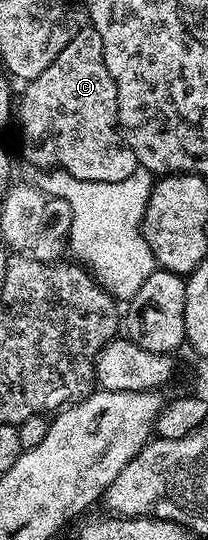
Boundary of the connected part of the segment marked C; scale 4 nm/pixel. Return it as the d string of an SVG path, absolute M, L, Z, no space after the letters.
M80 27L76 31L76 35L72 39L72 43L68 43L68 47L64 47L64 51L60 51L60 55L56 55L56 59L52 59L52 63L44 71L40 71L40 75L36 75L36 79L25 82L23 91L21 90L19 101L16 105L16 125L22 128L22 133L26 136L26 141L30 146L27 147L26 153L34 161L47 161L47 166L55 169L62 169L68 175L72 175L81 181L91 181L92 183L120 183L120 179L128 179L128 175L132 175L132 171L140 168L136 155L132 155L132 151L123 142L121 132L118 127L118 100L116 99L116 83L112 83L112 75L108 75L108 67L104 67L104 43L100 31L96 31L92 27Z

